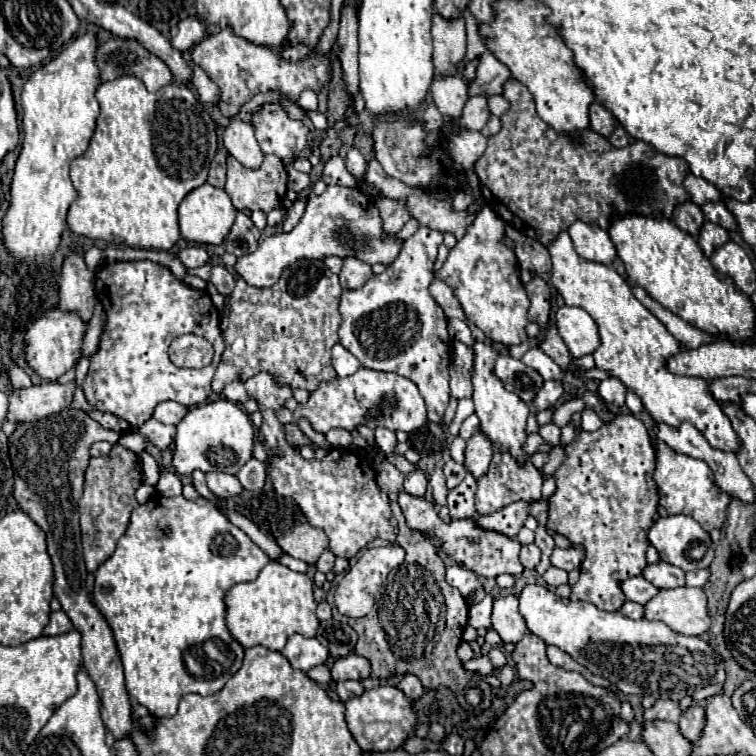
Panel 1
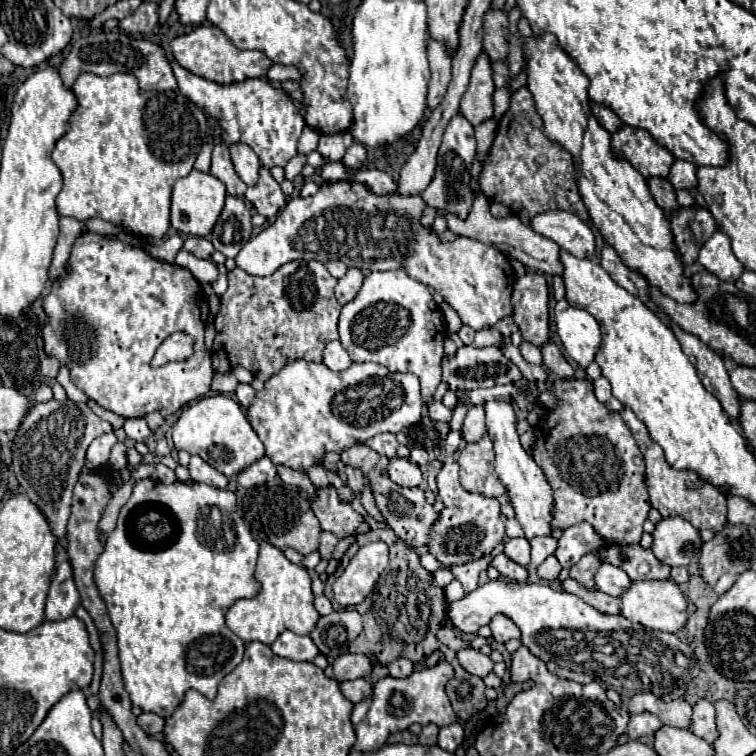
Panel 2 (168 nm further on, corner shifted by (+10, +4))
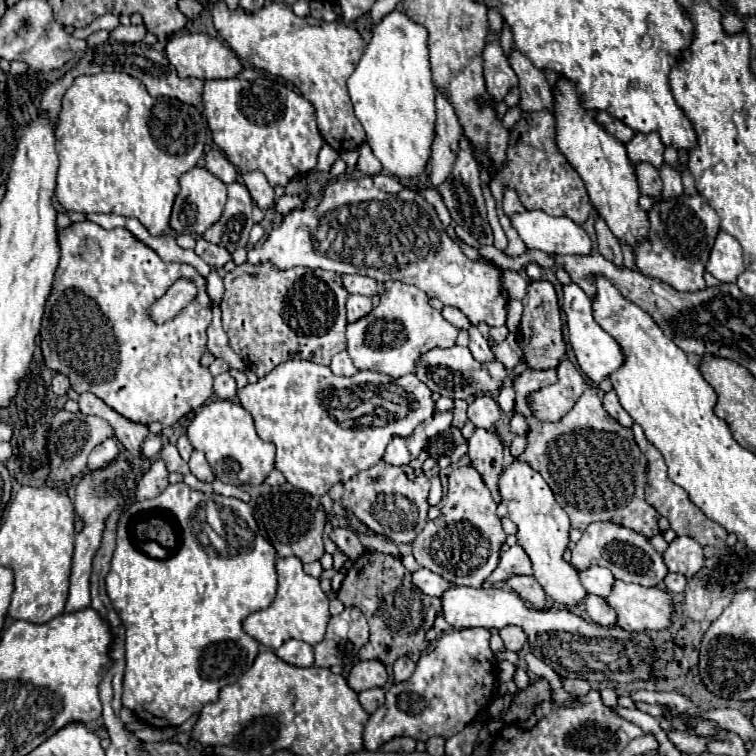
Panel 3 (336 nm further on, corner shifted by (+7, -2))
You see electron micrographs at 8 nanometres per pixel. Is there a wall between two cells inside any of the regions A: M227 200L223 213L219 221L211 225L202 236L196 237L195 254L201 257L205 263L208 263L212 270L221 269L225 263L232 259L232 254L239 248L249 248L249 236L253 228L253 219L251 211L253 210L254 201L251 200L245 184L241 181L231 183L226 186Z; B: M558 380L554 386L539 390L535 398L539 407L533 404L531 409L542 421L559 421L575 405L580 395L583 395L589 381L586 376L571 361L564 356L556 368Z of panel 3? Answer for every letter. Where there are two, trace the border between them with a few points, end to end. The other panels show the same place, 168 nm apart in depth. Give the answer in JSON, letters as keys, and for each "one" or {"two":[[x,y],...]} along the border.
{"A":{"two":[[201,236],[215,245],[224,247],[231,254]]},"B":"one"}

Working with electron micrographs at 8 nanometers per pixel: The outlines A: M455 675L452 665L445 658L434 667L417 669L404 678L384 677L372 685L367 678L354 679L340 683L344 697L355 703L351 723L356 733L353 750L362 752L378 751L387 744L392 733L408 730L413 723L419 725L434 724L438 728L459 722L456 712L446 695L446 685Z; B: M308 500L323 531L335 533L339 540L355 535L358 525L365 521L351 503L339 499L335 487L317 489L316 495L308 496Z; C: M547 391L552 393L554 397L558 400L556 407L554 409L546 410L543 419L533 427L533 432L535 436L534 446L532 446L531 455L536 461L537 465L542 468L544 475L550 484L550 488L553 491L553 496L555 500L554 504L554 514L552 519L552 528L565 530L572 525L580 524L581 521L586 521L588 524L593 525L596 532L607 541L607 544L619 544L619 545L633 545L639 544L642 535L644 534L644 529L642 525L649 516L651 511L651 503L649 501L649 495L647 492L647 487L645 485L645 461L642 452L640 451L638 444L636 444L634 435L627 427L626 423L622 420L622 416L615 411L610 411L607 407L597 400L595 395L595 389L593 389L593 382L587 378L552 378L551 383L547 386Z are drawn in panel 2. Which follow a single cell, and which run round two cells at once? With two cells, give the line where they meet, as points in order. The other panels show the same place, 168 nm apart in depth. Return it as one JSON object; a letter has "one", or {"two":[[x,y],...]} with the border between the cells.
{"A":{"two":[[373,685],[372,694],[355,704]]},"B":"one","C":"one"}

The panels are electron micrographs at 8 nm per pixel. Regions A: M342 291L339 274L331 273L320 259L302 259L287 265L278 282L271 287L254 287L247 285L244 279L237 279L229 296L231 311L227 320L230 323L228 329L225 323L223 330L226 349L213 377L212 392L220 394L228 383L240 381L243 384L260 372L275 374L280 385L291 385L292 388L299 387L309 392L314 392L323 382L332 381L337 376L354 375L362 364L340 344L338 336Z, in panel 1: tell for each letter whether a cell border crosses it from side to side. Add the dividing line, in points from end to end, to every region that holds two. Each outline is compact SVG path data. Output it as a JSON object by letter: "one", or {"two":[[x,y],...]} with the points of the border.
{"A":{"two":[[339,342],[330,350],[331,366],[337,375]]}}

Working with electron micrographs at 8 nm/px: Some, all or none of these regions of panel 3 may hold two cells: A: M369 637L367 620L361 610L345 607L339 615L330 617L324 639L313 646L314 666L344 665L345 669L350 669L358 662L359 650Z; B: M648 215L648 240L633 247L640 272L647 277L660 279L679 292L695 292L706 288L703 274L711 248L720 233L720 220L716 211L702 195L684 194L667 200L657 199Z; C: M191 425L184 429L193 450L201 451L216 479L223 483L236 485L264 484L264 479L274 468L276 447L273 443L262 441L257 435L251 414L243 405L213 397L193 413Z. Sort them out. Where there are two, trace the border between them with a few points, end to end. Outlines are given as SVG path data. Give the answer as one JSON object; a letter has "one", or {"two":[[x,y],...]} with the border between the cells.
{"A":"one","B":"one","C":"one"}

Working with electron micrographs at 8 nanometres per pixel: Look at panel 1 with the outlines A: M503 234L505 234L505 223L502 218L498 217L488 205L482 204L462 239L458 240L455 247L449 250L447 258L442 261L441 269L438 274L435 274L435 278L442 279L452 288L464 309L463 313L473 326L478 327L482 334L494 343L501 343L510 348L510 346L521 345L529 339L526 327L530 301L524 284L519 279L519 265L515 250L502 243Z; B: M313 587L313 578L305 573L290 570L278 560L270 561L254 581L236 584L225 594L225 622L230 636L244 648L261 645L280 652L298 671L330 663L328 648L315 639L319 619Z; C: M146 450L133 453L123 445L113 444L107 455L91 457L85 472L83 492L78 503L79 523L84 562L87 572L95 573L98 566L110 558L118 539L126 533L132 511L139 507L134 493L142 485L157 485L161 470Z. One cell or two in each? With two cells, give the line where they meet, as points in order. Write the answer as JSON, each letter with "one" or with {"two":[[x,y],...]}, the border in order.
{"A":"one","B":{"two":[[314,638],[293,633],[285,641],[281,651]]},"C":{"two":[[137,454],[141,468],[143,481]]}}

